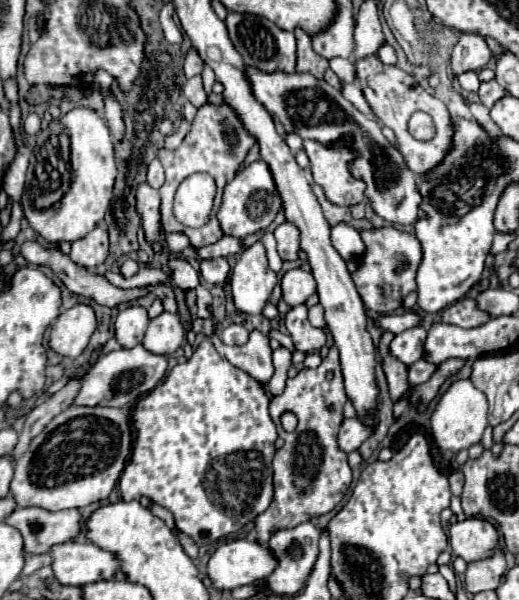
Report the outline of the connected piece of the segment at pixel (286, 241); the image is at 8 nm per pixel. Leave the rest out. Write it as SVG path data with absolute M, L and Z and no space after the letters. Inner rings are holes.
M281 224L277 230L275 230L275 238L277 238L277 250L279 250L279 256L283 260L297 260L299 256L299 232L297 232L297 226L295 224Z

